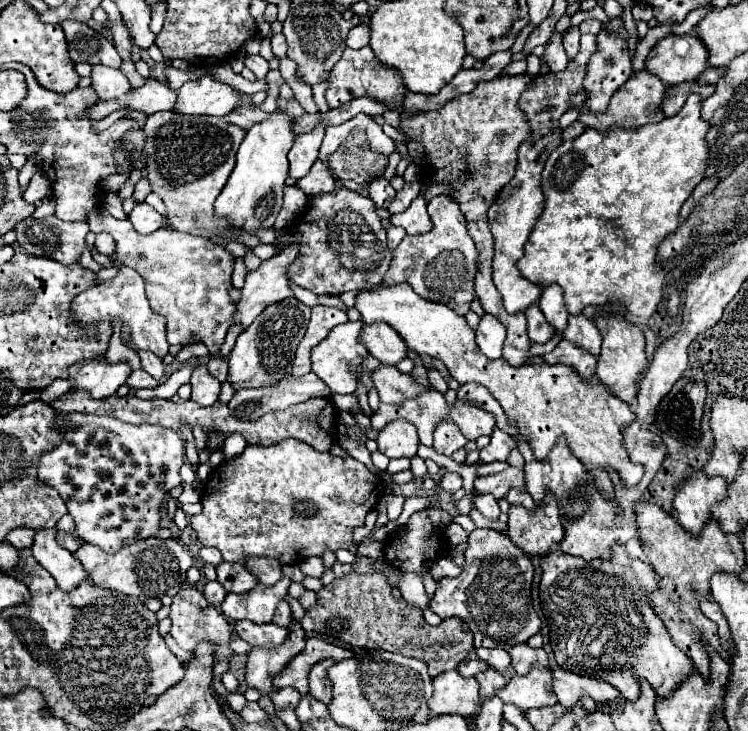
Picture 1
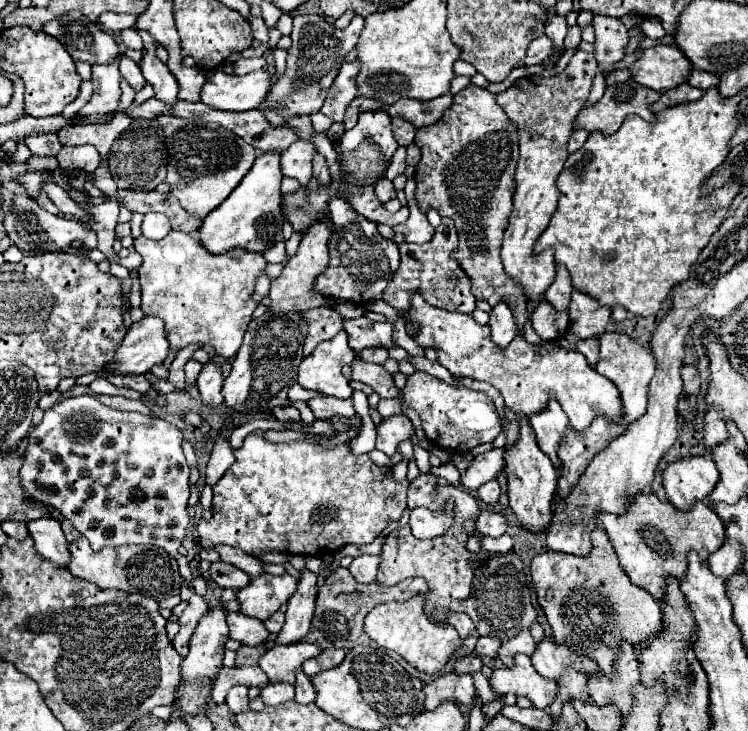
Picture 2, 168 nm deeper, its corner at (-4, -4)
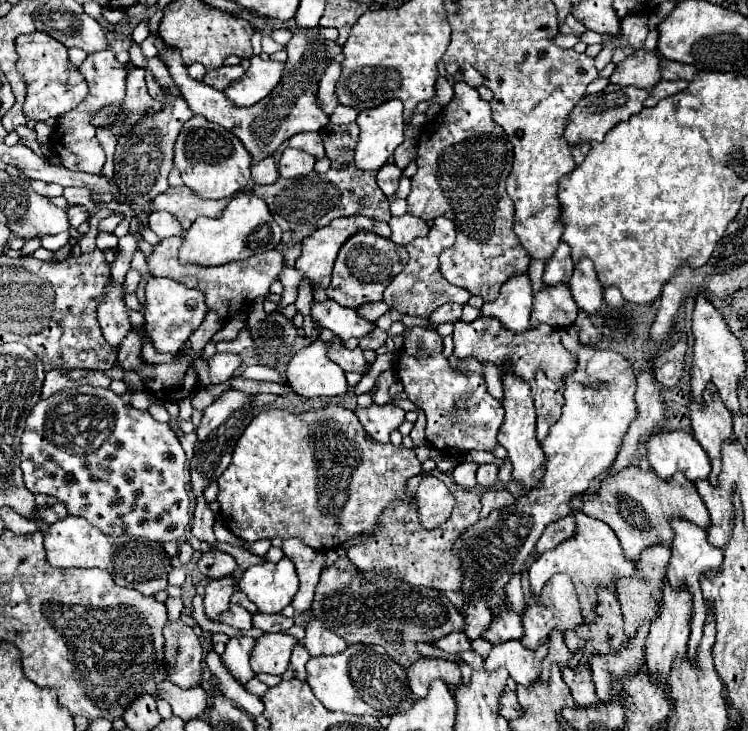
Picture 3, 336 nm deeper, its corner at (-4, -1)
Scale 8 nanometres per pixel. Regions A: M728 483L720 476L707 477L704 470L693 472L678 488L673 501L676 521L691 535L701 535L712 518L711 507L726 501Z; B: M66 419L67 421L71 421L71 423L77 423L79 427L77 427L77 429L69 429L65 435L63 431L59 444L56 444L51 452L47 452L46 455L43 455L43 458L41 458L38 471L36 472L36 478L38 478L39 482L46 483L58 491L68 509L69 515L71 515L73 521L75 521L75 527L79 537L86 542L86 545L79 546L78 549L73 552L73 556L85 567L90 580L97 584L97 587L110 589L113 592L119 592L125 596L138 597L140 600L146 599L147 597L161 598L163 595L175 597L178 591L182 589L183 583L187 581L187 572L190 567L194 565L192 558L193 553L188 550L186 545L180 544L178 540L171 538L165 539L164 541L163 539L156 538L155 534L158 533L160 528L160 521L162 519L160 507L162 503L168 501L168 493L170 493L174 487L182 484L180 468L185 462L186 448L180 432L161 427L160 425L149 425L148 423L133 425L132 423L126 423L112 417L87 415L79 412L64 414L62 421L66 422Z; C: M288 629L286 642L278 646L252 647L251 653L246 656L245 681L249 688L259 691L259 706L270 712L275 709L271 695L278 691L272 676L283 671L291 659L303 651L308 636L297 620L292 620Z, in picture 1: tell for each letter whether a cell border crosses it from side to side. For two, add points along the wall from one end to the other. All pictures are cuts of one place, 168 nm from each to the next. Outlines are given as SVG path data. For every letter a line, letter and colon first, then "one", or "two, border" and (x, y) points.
A: one
B: two, border (154, 536), (125, 542), (114, 553), (107, 553), (100, 546), (86, 543)
C: one

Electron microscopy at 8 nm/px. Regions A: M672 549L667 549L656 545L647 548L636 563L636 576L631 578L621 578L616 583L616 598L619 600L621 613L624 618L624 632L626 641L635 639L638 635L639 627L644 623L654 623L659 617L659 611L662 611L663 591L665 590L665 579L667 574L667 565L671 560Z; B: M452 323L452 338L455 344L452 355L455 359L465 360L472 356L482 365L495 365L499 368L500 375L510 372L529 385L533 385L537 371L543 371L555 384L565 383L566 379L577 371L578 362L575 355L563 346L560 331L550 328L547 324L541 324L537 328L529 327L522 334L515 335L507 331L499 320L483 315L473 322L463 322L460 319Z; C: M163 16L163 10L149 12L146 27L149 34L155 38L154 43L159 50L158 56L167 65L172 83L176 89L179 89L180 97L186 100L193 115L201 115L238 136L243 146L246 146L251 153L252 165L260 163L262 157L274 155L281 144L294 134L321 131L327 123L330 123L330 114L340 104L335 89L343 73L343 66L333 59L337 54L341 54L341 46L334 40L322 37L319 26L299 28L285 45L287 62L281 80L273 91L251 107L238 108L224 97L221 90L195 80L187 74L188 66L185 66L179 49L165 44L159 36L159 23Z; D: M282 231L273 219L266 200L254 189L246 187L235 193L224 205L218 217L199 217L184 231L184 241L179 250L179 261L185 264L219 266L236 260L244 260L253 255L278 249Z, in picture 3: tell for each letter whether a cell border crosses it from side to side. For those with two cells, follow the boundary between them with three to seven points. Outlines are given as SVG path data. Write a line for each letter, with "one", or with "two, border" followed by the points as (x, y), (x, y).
A: one
B: one
C: two, border (334, 61), (324, 70), (315, 93), (317, 104), (329, 115)
D: one

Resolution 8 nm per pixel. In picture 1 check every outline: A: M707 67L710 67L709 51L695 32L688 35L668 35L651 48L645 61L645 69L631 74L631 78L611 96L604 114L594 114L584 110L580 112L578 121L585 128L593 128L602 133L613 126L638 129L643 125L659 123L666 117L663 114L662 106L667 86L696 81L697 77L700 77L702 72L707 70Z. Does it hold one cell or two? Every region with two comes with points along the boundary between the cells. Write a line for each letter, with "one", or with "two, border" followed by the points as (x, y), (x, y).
A: two, border (645, 69), (660, 78), (666, 86)

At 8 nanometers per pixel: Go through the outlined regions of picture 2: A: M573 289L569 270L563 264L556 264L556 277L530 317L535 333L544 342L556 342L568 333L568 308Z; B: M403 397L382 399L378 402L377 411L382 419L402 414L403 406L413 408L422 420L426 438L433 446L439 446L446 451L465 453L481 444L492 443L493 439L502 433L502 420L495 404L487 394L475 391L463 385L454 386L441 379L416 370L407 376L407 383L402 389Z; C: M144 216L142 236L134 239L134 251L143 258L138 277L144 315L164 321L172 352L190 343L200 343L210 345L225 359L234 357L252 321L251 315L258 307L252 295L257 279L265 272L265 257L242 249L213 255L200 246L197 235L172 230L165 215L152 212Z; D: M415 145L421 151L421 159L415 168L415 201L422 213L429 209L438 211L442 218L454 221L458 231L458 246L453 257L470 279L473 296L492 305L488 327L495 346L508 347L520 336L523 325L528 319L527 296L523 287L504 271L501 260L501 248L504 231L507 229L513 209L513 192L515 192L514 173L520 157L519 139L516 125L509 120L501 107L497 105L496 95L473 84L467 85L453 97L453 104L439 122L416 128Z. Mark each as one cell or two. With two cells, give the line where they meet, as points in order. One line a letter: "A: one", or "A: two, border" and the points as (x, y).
A: two, border (543, 299), (557, 310), (567, 310)
B: one
C: two, border (171, 229), (159, 240), (142, 236)
D: two, border (492, 306), (499, 301), (503, 301), (512, 310), (520, 331)

